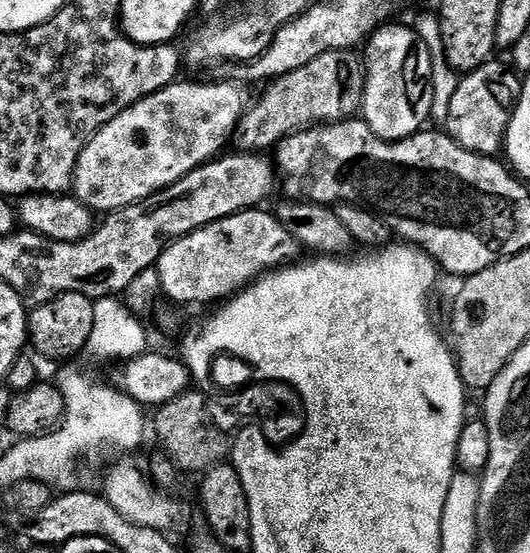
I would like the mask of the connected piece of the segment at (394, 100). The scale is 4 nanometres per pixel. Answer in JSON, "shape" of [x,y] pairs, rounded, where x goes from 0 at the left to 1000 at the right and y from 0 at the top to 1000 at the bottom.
{"shape":[[[721,43],[694,69],[698,105],[691,130],[691,181],[681,204],[696,224],[698,237],[730,253],[774,250],[791,241],[804,219],[813,219],[813,165],[766,150],[766,118],[781,98],[785,61],[772,47],[730,47]]]}

